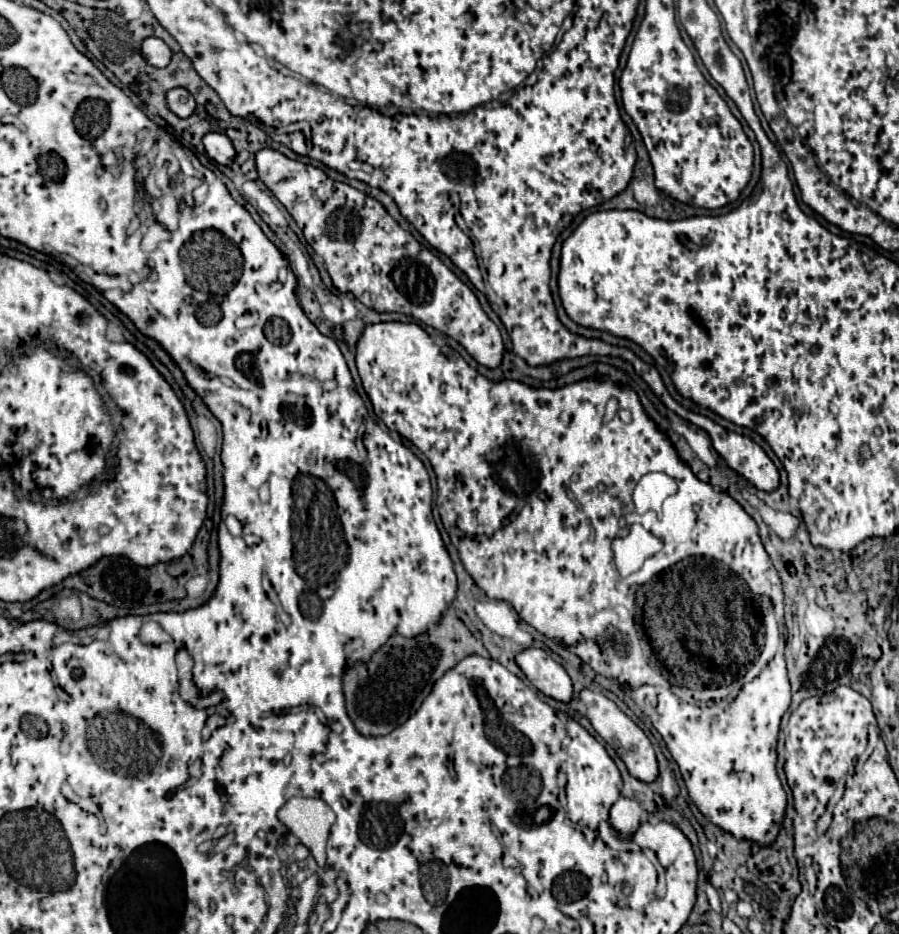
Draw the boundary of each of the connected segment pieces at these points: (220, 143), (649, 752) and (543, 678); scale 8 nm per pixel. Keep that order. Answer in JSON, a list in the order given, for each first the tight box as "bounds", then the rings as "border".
[{"bounds":[203,133,235,165],"border":[[[207,133],[203,137],[203,145],[205,151],[211,159],[215,159],[219,165],[231,165],[235,159],[235,149],[231,145],[231,141],[227,139],[227,135],[219,135],[219,133]]]},{"bounds":[579,689,657,783],"border":[[[583,689],[579,693],[579,699],[585,703],[587,707],[587,719],[591,721],[593,729],[605,739],[607,745],[611,745],[617,755],[623,759],[623,763],[627,765],[629,773],[633,777],[637,777],[643,783],[651,783],[657,777],[657,759],[655,759],[655,751],[651,741],[647,739],[647,735],[643,733],[643,729],[639,725],[635,725],[611,699],[607,699],[603,693],[599,691],[591,691],[591,689]]]},{"bounds":[515,649,573,701],"border":[[[523,649],[515,657],[519,669],[525,673],[525,677],[547,697],[559,699],[559,701],[569,701],[573,695],[571,679],[567,671],[555,663],[543,649]]]}]

